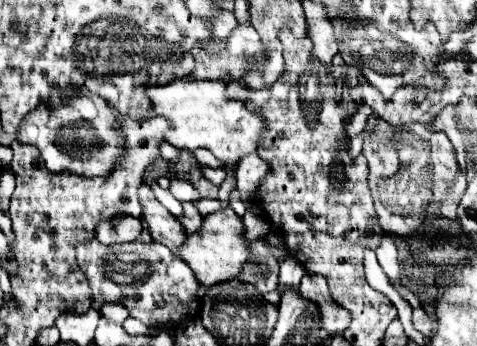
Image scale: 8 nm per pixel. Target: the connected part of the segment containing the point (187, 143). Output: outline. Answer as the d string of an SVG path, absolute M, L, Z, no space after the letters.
M175 80L165 86L149 88L155 114L167 116L173 124L173 128L165 132L165 140L191 152L195 148L207 148L227 164L237 162L245 154L257 152L261 136L267 132L267 122L261 112L249 112L243 100L227 98L227 84L229 80Z

